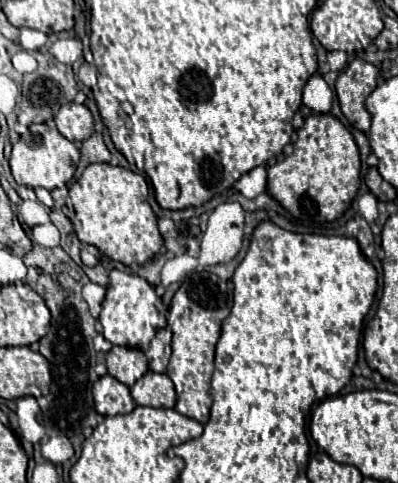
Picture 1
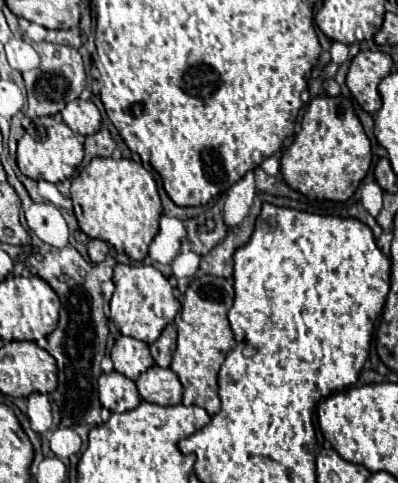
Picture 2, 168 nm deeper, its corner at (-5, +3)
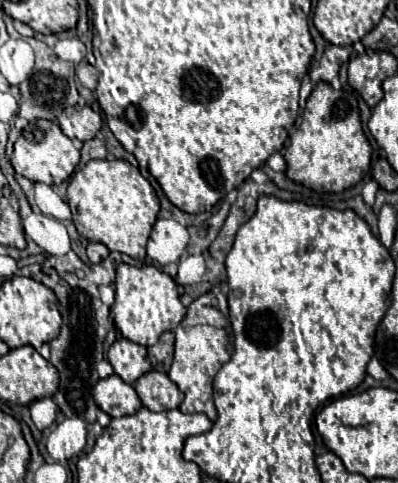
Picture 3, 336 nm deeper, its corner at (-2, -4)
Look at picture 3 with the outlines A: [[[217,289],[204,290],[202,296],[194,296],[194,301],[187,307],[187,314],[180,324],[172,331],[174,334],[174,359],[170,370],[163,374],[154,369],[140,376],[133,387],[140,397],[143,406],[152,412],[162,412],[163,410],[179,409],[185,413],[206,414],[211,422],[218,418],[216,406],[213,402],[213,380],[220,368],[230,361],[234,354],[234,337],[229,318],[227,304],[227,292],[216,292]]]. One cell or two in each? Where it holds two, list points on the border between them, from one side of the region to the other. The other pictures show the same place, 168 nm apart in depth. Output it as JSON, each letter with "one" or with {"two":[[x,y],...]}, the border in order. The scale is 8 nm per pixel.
{"A":{"two":[[167,372],[169,379],[183,393],[184,396],[178,406],[179,408]]}}

